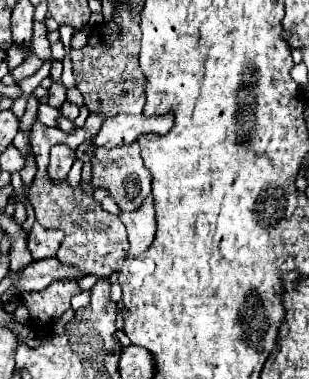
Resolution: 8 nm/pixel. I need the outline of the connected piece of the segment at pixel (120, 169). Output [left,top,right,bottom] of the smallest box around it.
[91,144,151,212]

